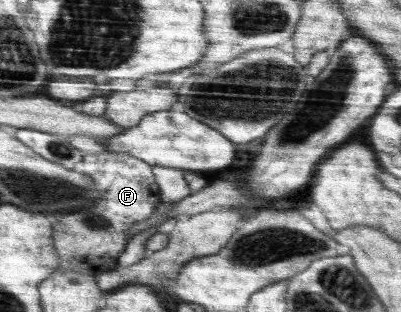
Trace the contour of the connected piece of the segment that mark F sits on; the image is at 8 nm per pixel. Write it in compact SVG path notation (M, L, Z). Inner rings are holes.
M101 152L85 155L77 171L91 177L104 197L93 202L93 206L47 215L51 220L53 241L59 255L54 271L96 277L119 267L117 259L134 236L133 227L139 223L143 225L143 221L151 218L160 205L160 187L152 167L127 154Z

